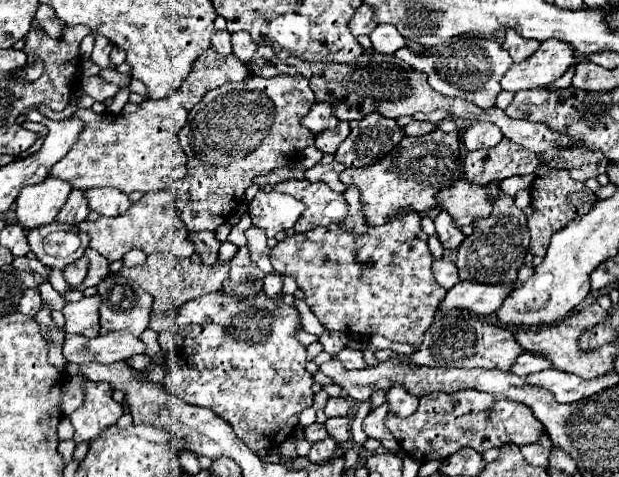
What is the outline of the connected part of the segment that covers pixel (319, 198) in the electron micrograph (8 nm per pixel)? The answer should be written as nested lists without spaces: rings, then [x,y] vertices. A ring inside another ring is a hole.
[[[287,180],[273,186],[275,192],[285,192],[295,196],[305,204],[305,212],[301,220],[295,224],[295,232],[307,232],[315,226],[328,226],[345,220],[347,216],[347,202],[343,194],[333,192],[327,184],[313,184],[307,180]]]

